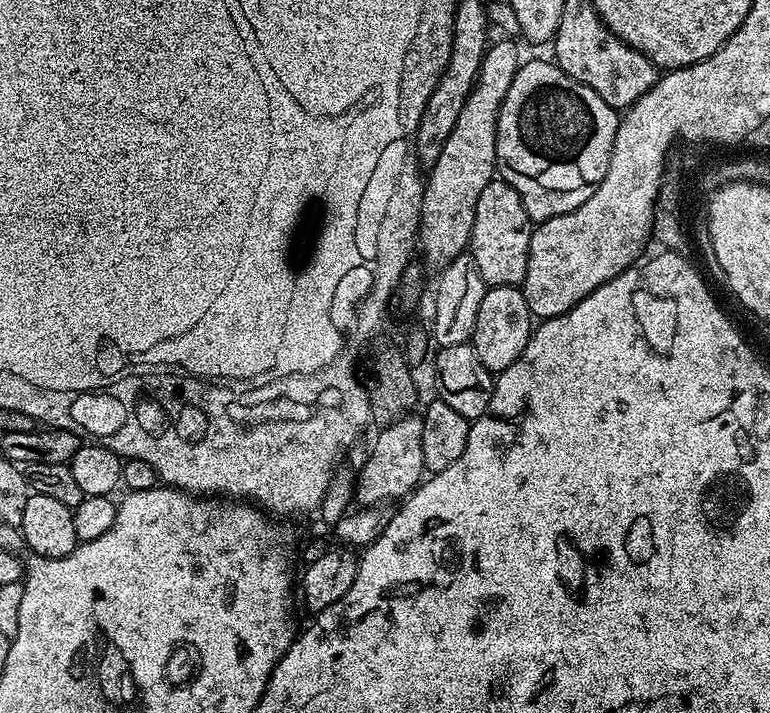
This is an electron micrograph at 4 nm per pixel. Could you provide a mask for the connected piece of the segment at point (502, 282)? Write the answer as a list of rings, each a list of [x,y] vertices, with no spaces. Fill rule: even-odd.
[[[492,179],[486,190],[478,194],[470,245],[470,255],[474,258],[485,285],[494,288],[523,285],[532,229],[533,225],[526,214],[526,206],[522,206],[522,198],[518,198],[518,190],[511,188],[505,180]]]

